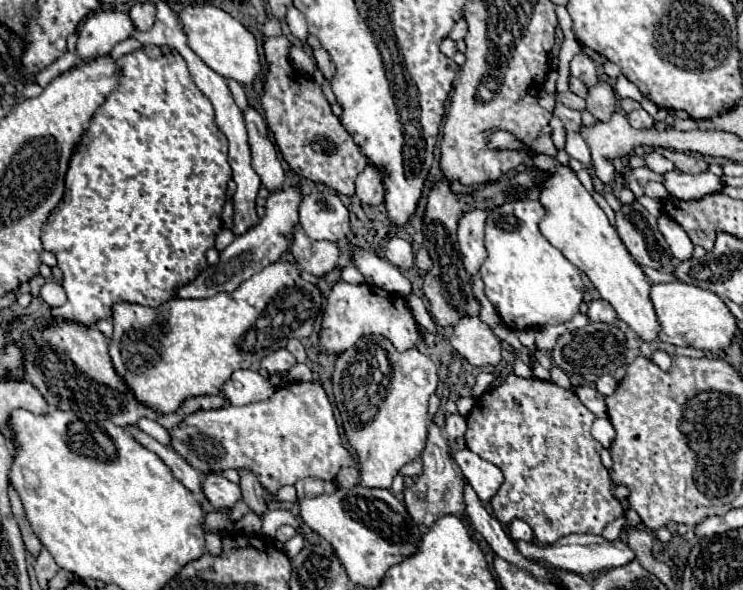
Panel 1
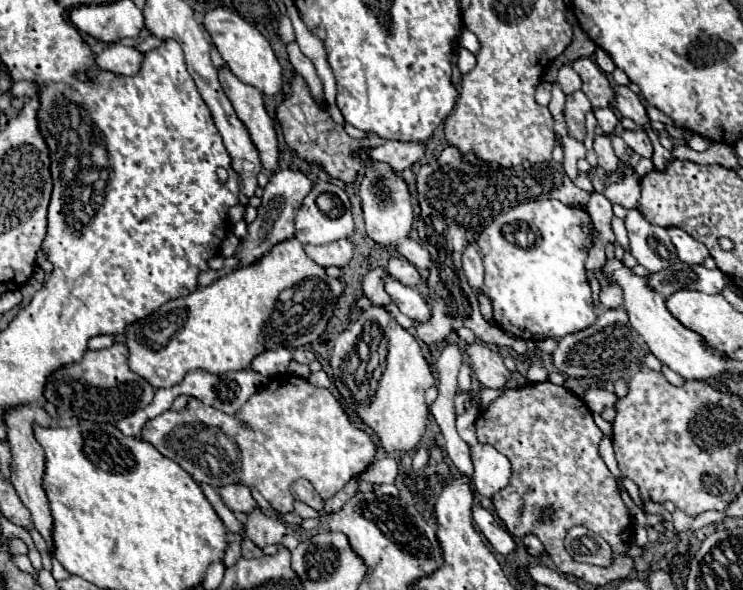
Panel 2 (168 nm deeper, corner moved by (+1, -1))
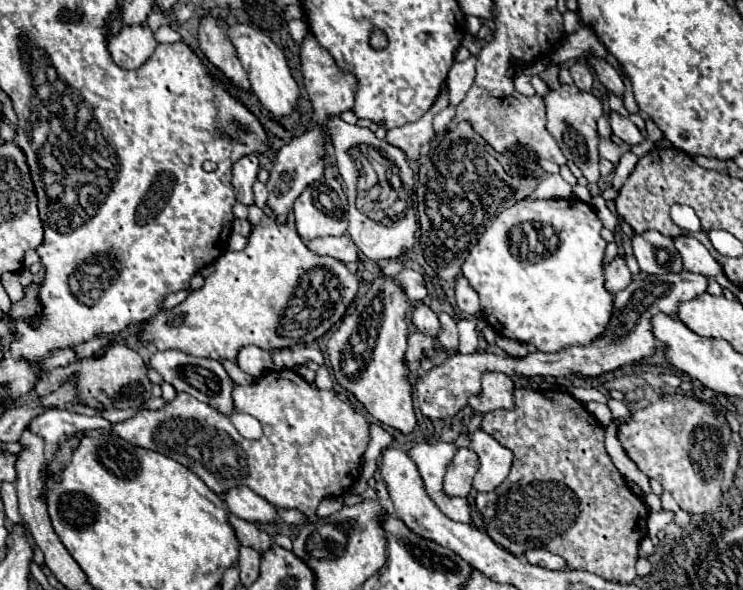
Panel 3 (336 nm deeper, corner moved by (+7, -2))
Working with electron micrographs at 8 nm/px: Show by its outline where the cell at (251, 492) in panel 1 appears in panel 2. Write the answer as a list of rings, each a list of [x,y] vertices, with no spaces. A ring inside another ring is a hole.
[[[260,508],[252,510],[246,520],[246,538],[250,538],[258,548],[268,544],[278,544],[286,534],[286,524],[282,520],[270,520]]]

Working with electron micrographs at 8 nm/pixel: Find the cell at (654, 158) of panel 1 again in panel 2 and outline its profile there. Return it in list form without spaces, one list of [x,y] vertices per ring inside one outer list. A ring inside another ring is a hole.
[[[636,128],[636,130],[622,130],[620,134],[624,138],[624,142],[634,150],[638,152],[640,156],[644,158],[652,158],[652,144],[650,144],[650,138],[648,138],[648,132],[644,128]]]

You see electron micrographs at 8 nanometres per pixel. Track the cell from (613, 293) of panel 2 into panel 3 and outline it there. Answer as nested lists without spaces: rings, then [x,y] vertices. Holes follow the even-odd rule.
[[[616,257],[604,271],[604,279],[606,279],[606,289],[610,293],[618,293],[622,291],[630,281],[632,281],[632,273],[626,267],[626,261],[622,257]]]

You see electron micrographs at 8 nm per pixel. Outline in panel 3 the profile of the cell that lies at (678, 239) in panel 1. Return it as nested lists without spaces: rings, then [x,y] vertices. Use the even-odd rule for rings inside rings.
[[[680,235],[674,239],[674,245],[682,257],[684,269],[706,275],[706,277],[714,277],[722,273],[722,267],[716,263],[716,259],[708,253],[708,249],[698,239],[690,235]]]

